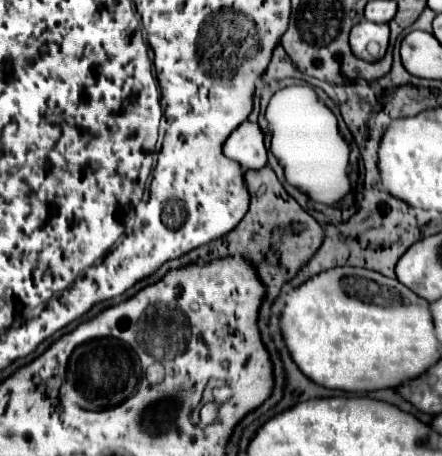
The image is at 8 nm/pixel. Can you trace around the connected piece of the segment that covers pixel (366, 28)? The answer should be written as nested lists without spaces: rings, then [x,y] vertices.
[[[361,21],[351,29],[351,51],[359,59],[377,61],[385,55],[389,45],[389,25]]]

